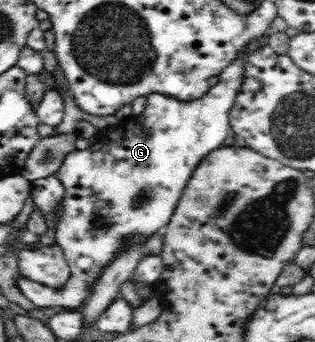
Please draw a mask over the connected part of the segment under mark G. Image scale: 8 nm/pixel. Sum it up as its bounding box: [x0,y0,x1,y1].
[18,35,268,310]

